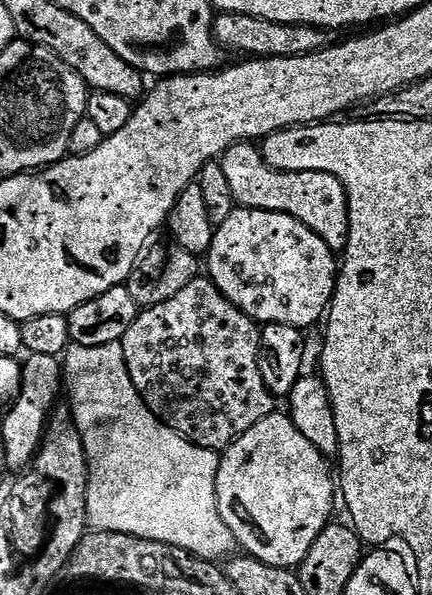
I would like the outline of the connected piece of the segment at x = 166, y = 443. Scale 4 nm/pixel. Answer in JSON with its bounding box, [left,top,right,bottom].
[64,343,236,561]

